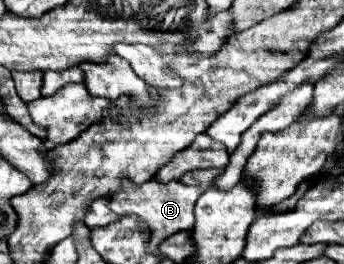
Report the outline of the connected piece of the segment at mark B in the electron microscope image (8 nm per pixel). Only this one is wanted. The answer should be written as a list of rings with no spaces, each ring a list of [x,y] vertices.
[[[123,180],[121,188],[113,194],[109,194],[109,208],[123,216],[123,214],[135,214],[139,216],[145,224],[149,224],[153,230],[161,232],[161,238],[167,238],[171,234],[177,234],[181,230],[191,230],[195,224],[195,216],[193,216],[193,206],[199,198],[199,190],[185,186],[179,180],[173,182],[165,182],[165,190],[161,190],[161,184],[157,180],[149,180],[149,186],[137,186],[131,180]]]

